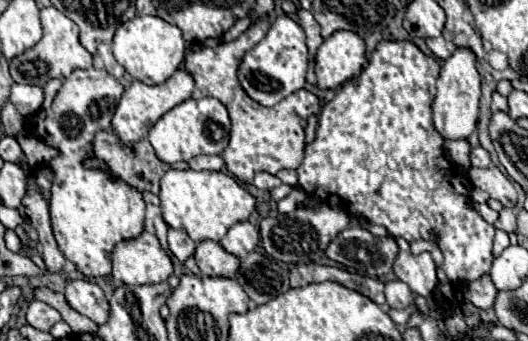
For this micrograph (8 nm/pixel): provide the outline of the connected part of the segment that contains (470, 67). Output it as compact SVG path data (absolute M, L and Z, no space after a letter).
M458 46L440 70L440 78L436 84L438 92L434 98L434 126L438 132L448 138L468 138L476 128L478 110L480 110L480 74L476 70L476 54L468 46Z

